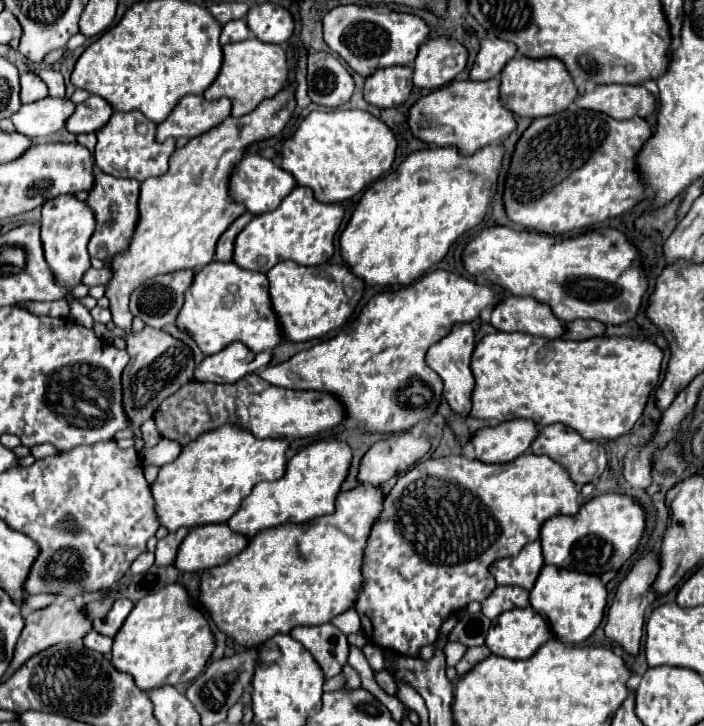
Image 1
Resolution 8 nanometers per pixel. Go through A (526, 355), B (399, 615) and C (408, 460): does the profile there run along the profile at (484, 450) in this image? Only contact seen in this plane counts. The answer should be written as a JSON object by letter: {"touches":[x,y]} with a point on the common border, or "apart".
{"A":{"touches":[523,418]},"B":{"touches":[502,462]},"C":"apart"}

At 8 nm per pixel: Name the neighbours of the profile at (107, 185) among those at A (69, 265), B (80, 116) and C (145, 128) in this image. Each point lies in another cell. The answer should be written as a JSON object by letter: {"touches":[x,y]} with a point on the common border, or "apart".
{"A":{"touches":[94,227]},"B":"apart","C":{"touches":[117,176]}}

